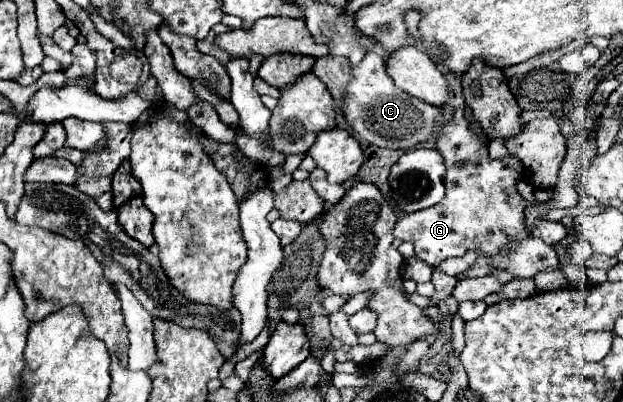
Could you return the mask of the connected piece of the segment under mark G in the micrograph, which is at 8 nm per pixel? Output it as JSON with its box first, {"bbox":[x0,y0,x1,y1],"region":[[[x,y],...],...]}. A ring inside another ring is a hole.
{"bbox":[394,111,558,277],"region":[[[456,111],[442,129],[438,151],[446,161],[444,201],[404,215],[394,227],[396,237],[414,245],[416,257],[436,267],[450,257],[462,257],[468,249],[476,249],[482,255],[492,255],[494,267],[506,269],[516,277],[534,277],[538,271],[558,267],[556,251],[524,229],[526,202],[516,191],[522,173],[522,161],[518,157],[508,155],[492,161],[488,147],[472,133],[464,111]],[[502,247],[510,247],[510,253],[500,253]]]}

